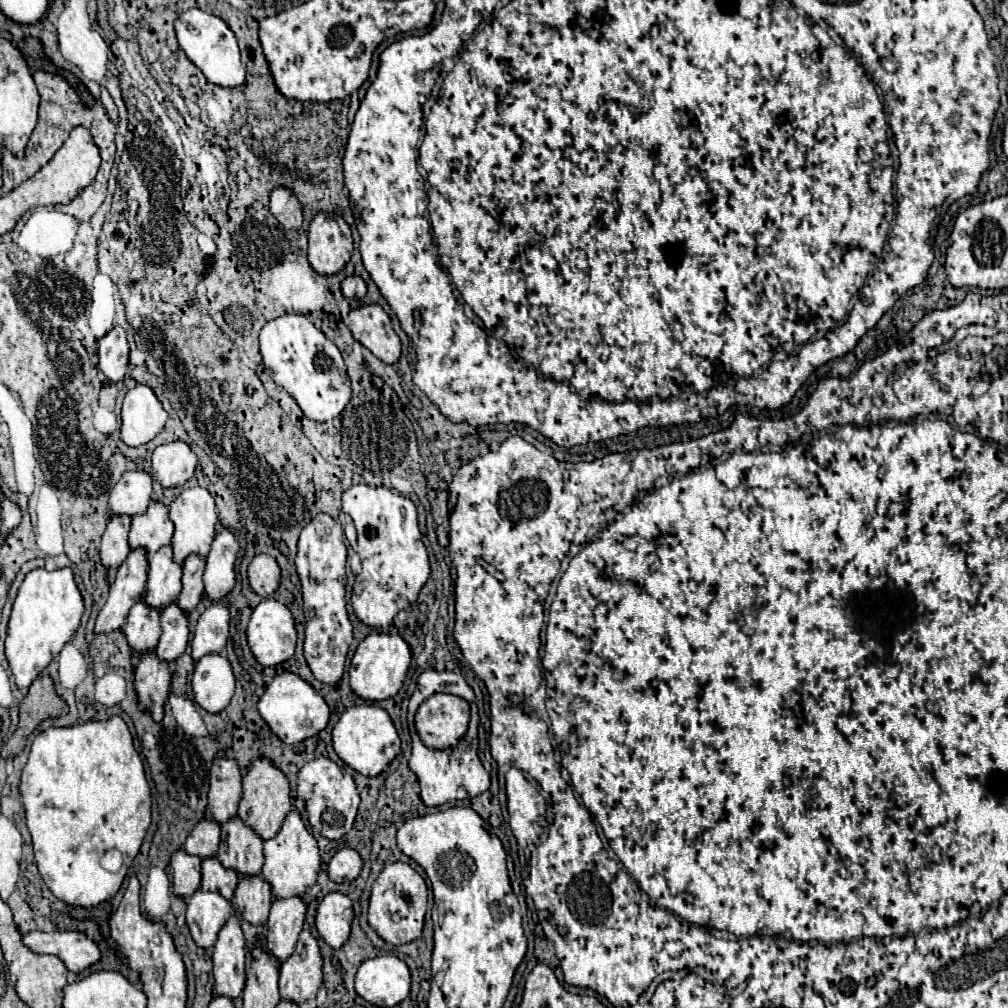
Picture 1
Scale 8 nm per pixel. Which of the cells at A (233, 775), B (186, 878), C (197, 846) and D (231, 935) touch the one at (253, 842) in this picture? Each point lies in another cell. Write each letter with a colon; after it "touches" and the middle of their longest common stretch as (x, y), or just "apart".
A: touches (229, 819)
B: apart
C: touches (219, 839)
D: apart

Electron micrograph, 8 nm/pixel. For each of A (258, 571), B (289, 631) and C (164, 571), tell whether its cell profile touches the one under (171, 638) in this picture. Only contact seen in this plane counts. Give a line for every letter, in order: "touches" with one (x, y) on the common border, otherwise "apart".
A: apart
B: apart
C: touches (169, 603)

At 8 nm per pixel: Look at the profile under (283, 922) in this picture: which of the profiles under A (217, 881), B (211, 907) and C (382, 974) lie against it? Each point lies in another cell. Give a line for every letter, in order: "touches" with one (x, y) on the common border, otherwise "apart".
A: apart
B: apart
C: apart

